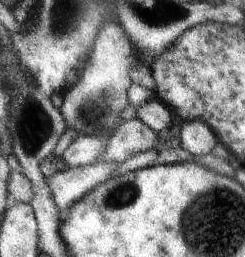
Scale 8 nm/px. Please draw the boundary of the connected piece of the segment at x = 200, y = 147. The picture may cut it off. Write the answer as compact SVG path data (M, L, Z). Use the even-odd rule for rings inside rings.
M201 119L182 123L182 147L192 155L209 155L221 143L215 129Z

